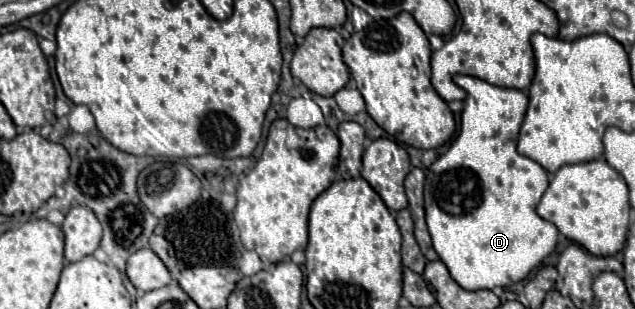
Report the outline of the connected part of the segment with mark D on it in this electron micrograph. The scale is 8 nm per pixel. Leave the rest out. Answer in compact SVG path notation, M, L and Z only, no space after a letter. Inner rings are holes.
M455 75L453 81L467 91L461 113L461 129L453 145L431 167L425 185L427 227L433 239L433 249L445 263L453 279L467 291L509 287L525 279L557 245L557 227L541 219L535 207L549 185L547 171L529 157L517 153L517 135L527 111L527 95L519 89L505 89L485 83L469 75Z

